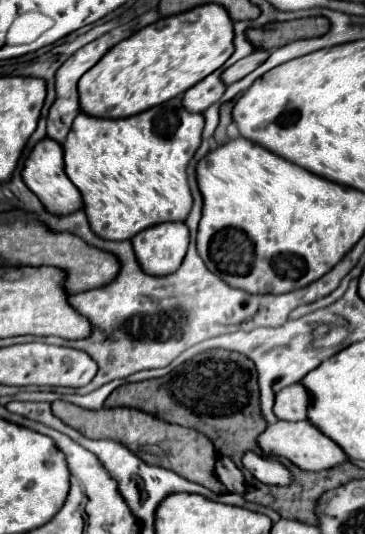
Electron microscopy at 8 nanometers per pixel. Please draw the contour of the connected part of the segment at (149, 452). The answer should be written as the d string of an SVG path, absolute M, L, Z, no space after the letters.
M55 400L51 404L51 410L61 422L83 432L87 438L117 440L123 446L127 446L129 450L133 450L133 454L137 454L143 462L147 462L151 466L169 468L175 474L179 474L191 482L197 482L197 484L201 484L201 486L205 486L217 494L225 492L225 486L219 482L219 478L215 474L217 454L213 450L213 444L205 434L201 434L197 430L163 422L161 418L155 418L153 414L147 414L147 412L141 412L135 408L85 410L85 408L79 408L79 406L63 402L63 400Z

